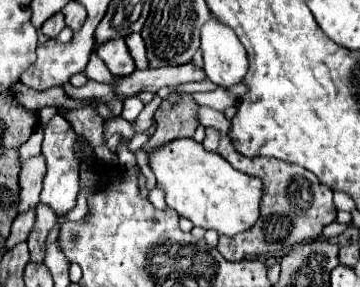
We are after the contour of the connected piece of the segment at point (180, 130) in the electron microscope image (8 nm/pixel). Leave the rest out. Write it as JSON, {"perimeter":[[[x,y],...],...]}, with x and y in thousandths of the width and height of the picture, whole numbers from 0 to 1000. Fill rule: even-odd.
{"perimeter":[[[503,324],[475,387],[442,380],[431,394],[436,449],[431,449],[425,477],[392,512],[392,526],[419,540],[419,519],[436,519],[442,505],[464,505],[464,498],[475,498],[486,484],[508,484],[508,477],[536,477],[536,456],[553,436],[542,422],[547,373],[553,366],[536,352],[531,331]]]}

